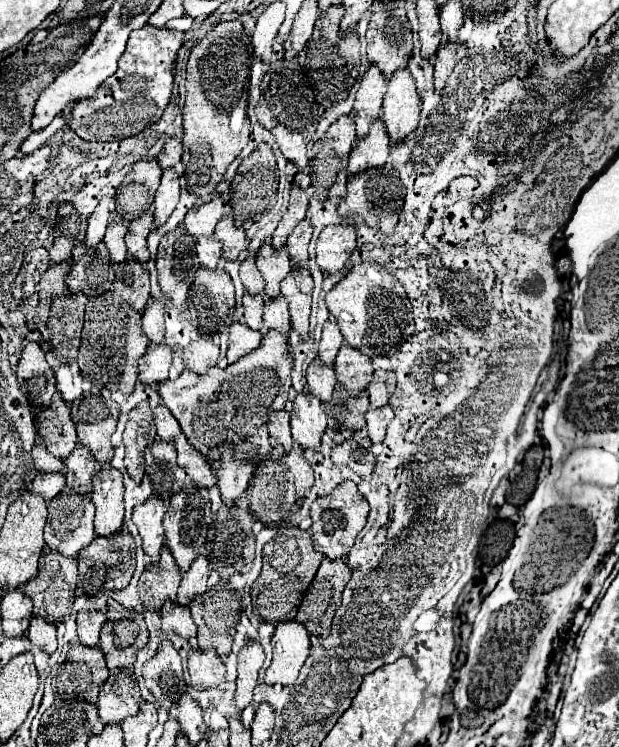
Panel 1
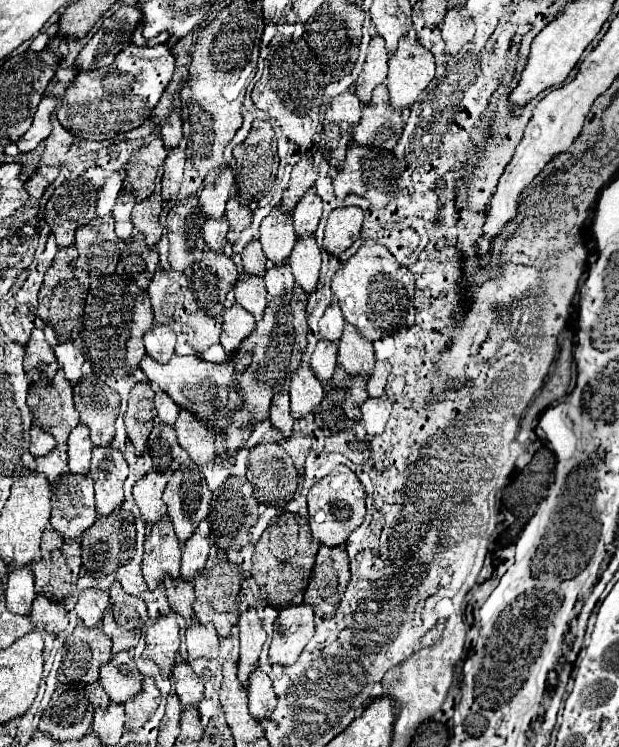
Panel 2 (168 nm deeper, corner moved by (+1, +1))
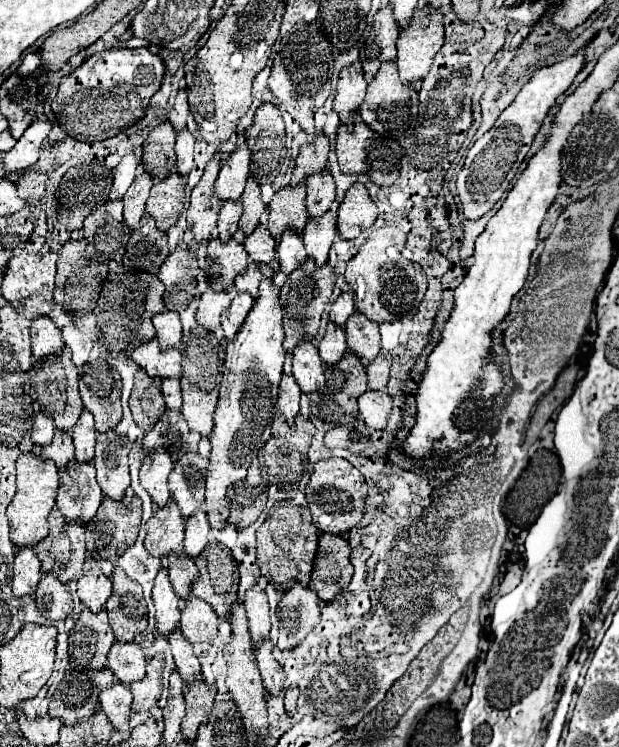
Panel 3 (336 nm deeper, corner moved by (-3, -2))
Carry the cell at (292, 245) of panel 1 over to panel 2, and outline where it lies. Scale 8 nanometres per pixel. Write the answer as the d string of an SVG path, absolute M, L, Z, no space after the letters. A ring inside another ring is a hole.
M309 189L301 197L301 203L297 203L297 207L293 211L293 223L295 223L297 237L301 237L301 235L313 235L315 233L317 223L321 219L321 211L323 211L321 197L313 189Z

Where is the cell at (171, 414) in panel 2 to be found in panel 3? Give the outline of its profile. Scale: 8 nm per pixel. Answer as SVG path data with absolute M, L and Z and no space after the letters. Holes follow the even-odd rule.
M163 380L161 384L163 396L165 396L165 404L169 410L181 410L181 386L177 380Z

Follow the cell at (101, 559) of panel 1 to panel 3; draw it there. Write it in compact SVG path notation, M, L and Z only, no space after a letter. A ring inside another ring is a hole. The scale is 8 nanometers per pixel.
M127 494L119 502L111 500L111 498L105 498L97 516L93 518L93 522L85 524L89 558L93 558L97 562L101 562L101 560L115 562L119 556L125 554L125 550L129 546L135 544L137 534L139 534L139 524L141 524L141 500L135 494Z

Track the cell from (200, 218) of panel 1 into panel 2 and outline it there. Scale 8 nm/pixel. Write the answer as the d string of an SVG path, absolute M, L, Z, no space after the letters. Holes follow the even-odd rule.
M225 167L215 183L211 187L205 187L201 191L201 209L203 213L209 217L209 219L221 219L223 213L225 213L225 205L227 205L227 199L231 195L231 187L235 183L235 175L233 175L233 169L231 167Z

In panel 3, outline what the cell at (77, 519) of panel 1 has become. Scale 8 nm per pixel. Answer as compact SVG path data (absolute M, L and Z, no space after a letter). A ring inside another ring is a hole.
M73 460L59 470L57 508L65 516L65 522L87 524L95 518L101 502L103 494L95 480L93 464L79 464Z

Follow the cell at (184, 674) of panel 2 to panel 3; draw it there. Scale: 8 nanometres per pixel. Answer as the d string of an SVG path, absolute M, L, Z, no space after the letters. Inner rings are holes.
M173 632L169 636L169 644L171 644L171 650L173 650L177 672L181 674L183 682L187 686L191 686L193 682L197 682L201 678L201 664L197 660L197 656L193 654L191 644L179 632Z

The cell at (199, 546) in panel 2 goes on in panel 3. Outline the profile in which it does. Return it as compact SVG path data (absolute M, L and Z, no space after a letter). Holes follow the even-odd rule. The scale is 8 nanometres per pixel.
M197 510L185 526L185 554L189 558L197 558L205 546L207 546L207 534L209 534L209 522L203 510Z

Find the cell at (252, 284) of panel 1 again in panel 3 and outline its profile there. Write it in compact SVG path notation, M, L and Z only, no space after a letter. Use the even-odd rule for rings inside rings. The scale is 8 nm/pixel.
M261 224L261 226L257 226L253 230L253 234L249 234L245 238L243 246L245 246L245 250L247 250L247 254L249 254L249 258L253 262L269 264L275 258L275 246L277 246L277 242L271 238L267 226Z

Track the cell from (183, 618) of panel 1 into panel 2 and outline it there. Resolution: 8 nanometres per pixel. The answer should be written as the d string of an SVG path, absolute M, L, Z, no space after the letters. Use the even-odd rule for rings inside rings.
M167 577L167 599L169 599L169 605L183 619L189 621L193 617L195 593L193 593L193 583L191 581L185 581L183 577L177 577L177 579Z

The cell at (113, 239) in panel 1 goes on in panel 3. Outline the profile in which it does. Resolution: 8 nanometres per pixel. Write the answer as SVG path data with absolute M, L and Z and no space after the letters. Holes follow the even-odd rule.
M143 174L143 176L135 178L135 182L131 184L131 188L123 196L123 206L125 206L123 220L125 220L127 228L135 230L139 226L139 220L141 220L141 216L145 212L145 202L149 198L151 186L153 186L153 182L151 182L149 174Z

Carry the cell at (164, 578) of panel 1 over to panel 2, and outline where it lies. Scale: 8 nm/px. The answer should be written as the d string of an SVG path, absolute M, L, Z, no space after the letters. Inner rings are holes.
M161 519L151 525L151 531L145 537L145 553L141 573L149 585L155 589L165 575L179 575L181 563L181 545L173 531L169 519Z

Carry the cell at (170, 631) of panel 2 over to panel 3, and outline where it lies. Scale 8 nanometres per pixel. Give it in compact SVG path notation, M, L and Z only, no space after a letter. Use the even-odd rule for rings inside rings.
M161 568L161 572L155 578L153 602L155 602L157 634L167 638L173 630L177 630L177 622L179 622L181 610L179 610L179 598L175 596L173 586L169 582L169 576L167 576L167 572L163 568Z

